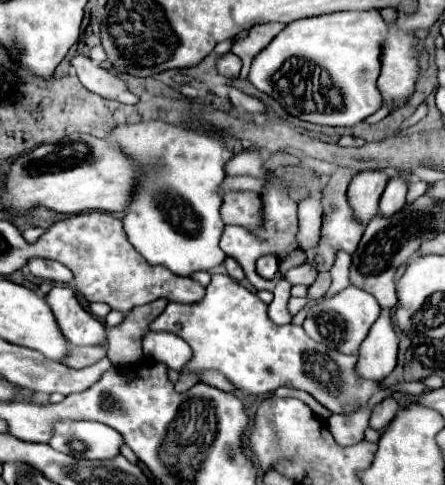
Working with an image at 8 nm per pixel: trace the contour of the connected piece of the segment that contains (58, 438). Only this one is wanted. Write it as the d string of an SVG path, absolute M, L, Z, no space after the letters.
M59 421L49 445L79 459L113 459L123 445L121 433L93 421Z

